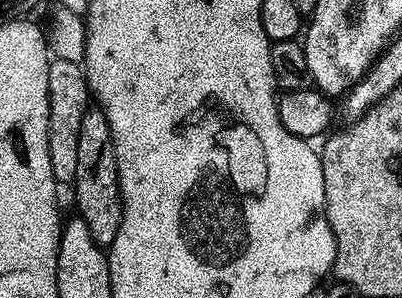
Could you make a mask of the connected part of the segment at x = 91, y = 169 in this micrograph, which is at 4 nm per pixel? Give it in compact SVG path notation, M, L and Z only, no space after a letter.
M91 109L84 113L84 121L80 121L80 141L76 141L76 153L80 156L76 161L76 177L72 184L74 190L74 203L78 206L77 218L84 221L92 241L103 249L108 249L116 241L116 233L120 229L122 220L122 194L118 188L118 170L114 156L114 142L112 133L108 129L106 114L101 109Z

